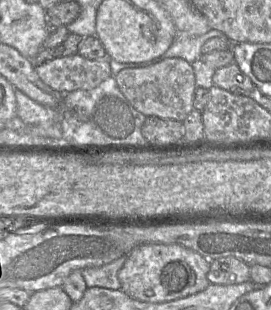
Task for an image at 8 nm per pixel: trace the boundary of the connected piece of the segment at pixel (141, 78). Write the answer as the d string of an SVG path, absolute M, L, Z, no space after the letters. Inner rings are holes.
M167 58L141 69L123 69L116 75L116 82L129 103L146 117L183 122L194 109L195 74L192 65L182 58Z

